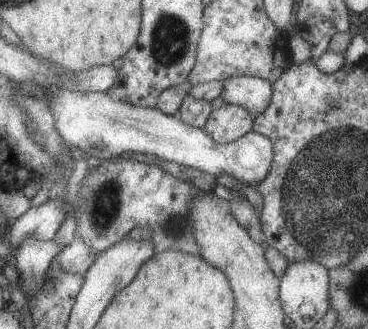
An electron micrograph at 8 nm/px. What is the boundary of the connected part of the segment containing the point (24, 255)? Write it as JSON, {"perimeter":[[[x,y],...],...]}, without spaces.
{"perimeter":[[[26,238],[17,248],[16,263],[23,292],[35,294],[46,282],[45,273],[51,266],[52,259],[64,249],[54,240]]]}

